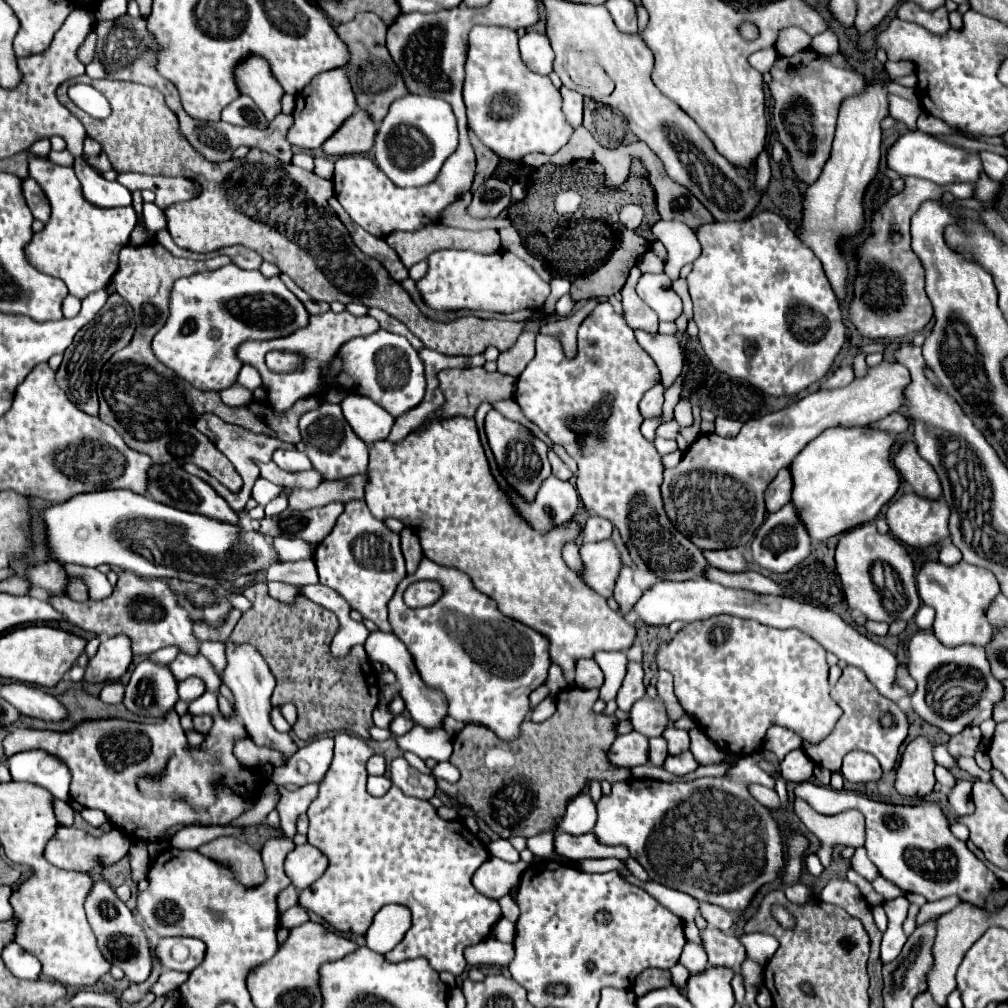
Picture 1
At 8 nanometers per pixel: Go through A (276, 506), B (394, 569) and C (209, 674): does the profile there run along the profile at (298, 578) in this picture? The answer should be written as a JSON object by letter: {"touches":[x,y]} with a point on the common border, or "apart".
{"A":"apart","B":{"touches":[316,569]},"C":"apart"}

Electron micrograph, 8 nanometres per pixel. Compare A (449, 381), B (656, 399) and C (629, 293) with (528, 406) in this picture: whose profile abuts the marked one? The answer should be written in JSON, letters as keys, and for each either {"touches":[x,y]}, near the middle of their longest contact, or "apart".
{"A":{"touches":[514,389]},"B":{"touches":[642,397]},"C":{"touches":[627,324]}}

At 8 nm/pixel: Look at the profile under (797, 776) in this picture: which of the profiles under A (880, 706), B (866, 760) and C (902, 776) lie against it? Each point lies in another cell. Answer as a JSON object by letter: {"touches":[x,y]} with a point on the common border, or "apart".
{"A":{"touches":[808,756]},"B":"apart","C":"apart"}

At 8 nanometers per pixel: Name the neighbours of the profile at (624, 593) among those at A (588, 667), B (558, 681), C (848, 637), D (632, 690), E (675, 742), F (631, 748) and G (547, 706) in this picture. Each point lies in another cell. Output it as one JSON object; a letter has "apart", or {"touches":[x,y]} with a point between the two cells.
{"A":"apart","B":"apart","C":{"touches":[635,603]},"D":"apart","E":"apart","F":"apart","G":"apart"}

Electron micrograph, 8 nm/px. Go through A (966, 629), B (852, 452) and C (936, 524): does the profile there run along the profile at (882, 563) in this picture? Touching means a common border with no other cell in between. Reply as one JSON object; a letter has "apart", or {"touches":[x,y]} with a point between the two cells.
{"A":{"touches":[916,588]},"B":{"touches":[857,526]},"C":{"touches":[899,540]}}

